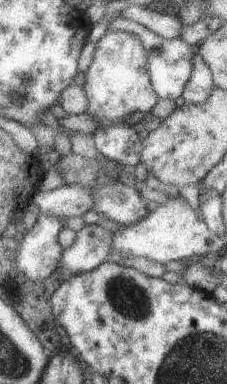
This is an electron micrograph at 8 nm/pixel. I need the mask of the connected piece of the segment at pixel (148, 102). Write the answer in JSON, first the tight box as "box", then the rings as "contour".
{"box":[84,30,161,131],"contour":[[[108,30],[97,42],[94,60],[86,74],[84,88],[91,101],[87,114],[99,123],[96,131],[127,125],[126,117],[139,111],[150,112],[161,101],[151,75],[149,51],[136,32]]]}

